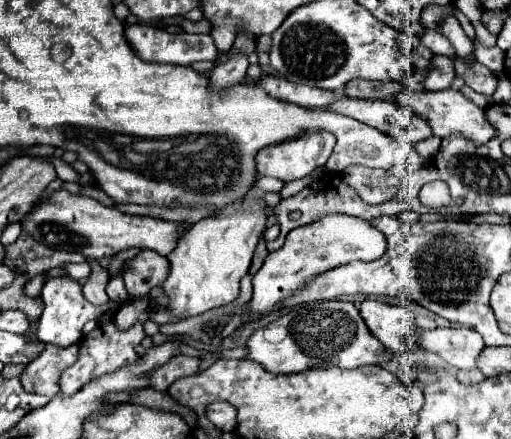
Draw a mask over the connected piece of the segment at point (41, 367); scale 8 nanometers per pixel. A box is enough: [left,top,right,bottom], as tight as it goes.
[19,346,79,398]

